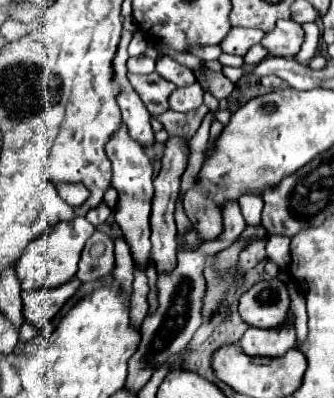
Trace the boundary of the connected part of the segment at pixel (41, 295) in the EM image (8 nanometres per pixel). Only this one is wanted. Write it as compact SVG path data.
M78 278L58 286L58 288L42 288L32 292L22 292L24 304L24 318L26 322L34 324L36 328L48 326L60 308L78 292L82 282Z

